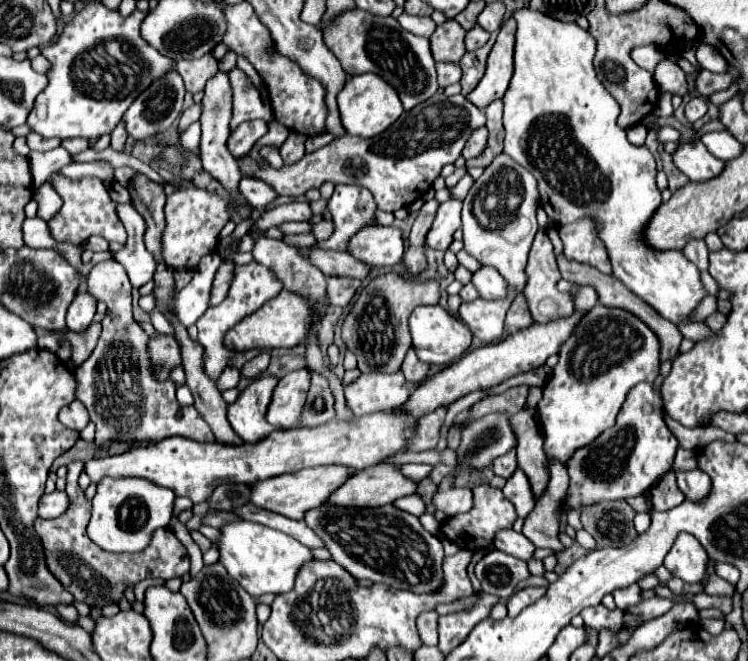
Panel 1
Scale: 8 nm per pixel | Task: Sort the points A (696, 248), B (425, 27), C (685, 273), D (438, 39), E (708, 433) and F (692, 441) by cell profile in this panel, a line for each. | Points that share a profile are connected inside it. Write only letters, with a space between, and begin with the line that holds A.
A
B
C
D
E F

